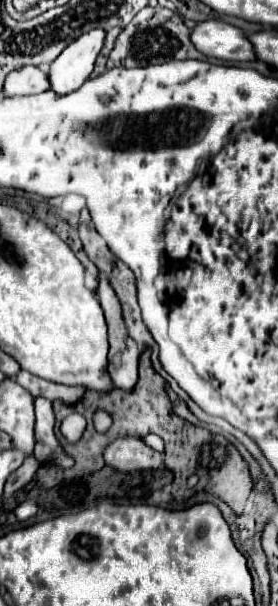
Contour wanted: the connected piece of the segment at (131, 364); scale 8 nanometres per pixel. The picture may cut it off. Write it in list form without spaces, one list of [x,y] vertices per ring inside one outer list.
[[[99,272],[99,288],[97,300],[105,312],[107,320],[107,336],[109,336],[109,376],[113,386],[131,390],[137,384],[137,364],[139,364],[139,346],[127,334],[121,306],[115,296],[115,290],[107,282],[107,276]]]

